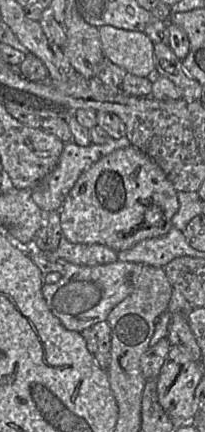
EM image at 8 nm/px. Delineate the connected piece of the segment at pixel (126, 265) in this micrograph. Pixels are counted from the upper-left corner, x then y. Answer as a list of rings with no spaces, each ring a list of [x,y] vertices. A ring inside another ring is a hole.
[[[59,261],[64,265],[61,280],[44,284],[42,294],[50,311],[72,331],[81,332],[99,322],[106,321],[111,310],[132,292],[132,276],[139,268],[138,263],[115,261],[98,266],[76,265]]]

